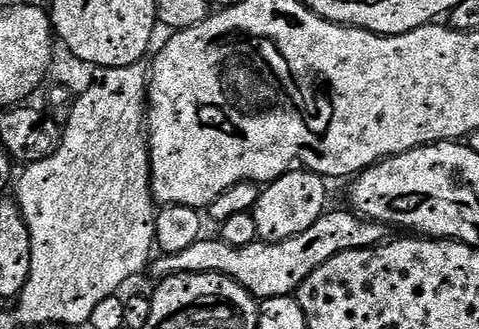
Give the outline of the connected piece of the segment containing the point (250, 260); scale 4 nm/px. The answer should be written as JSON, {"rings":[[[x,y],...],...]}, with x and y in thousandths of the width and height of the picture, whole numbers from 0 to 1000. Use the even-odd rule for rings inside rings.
{"rings":[[[687,635],[639,705],[587,736],[532,733],[511,748],[482,748],[457,720],[420,720],[380,766],[344,772],[315,799],[319,848],[351,845],[357,833],[463,833],[484,845],[537,912],[610,900],[626,866],[681,790],[733,760],[772,760],[804,733],[806,693],[795,675],[777,675],[727,638]]]}

